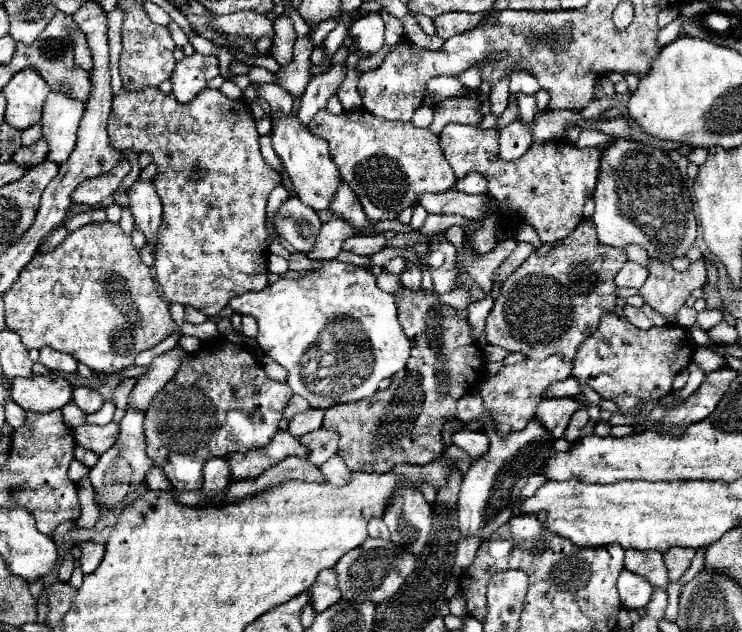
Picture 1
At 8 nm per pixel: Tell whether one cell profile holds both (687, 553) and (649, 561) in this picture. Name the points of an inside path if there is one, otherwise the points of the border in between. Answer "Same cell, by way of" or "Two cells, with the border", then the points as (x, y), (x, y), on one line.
Two cells, with the border (664, 555), (664, 563), (667, 567), (668, 577), (670, 578), (670, 581)

